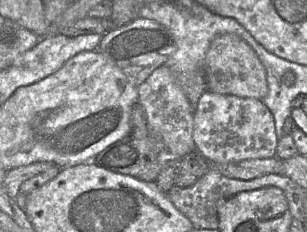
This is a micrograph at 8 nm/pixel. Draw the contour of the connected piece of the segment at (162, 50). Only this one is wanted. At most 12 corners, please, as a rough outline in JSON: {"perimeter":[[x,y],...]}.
{"perimeter":[[144,18],[104,34],[97,50],[135,87],[176,52]]}

